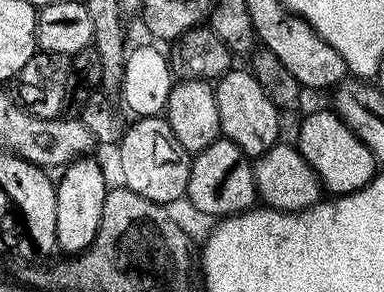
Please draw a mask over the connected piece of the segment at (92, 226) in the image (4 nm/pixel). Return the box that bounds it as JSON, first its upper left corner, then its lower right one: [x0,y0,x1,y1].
[54,155,108,254]

